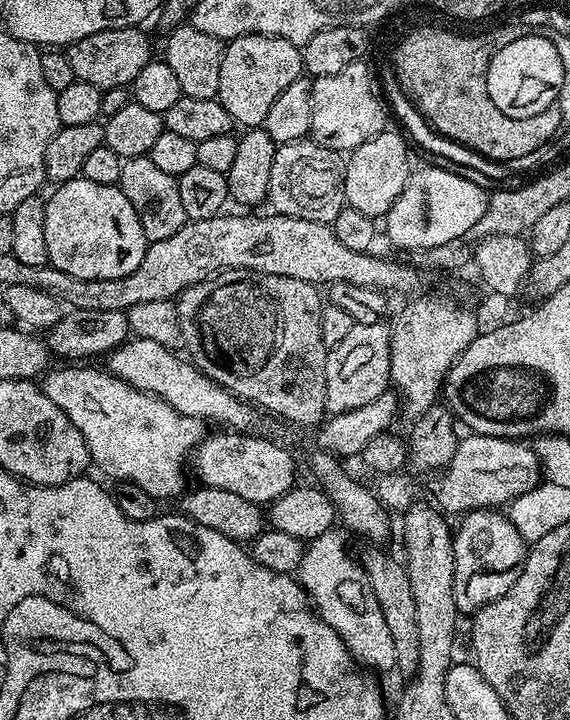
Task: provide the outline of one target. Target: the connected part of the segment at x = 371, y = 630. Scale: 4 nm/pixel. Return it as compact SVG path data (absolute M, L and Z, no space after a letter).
M333 530L307 541L298 569L300 586L308 595L316 615L339 634L353 660L369 669L381 668L391 673L396 667L393 639L375 600L374 590L368 585L367 574L348 553L344 545L345 533L339 531Z

